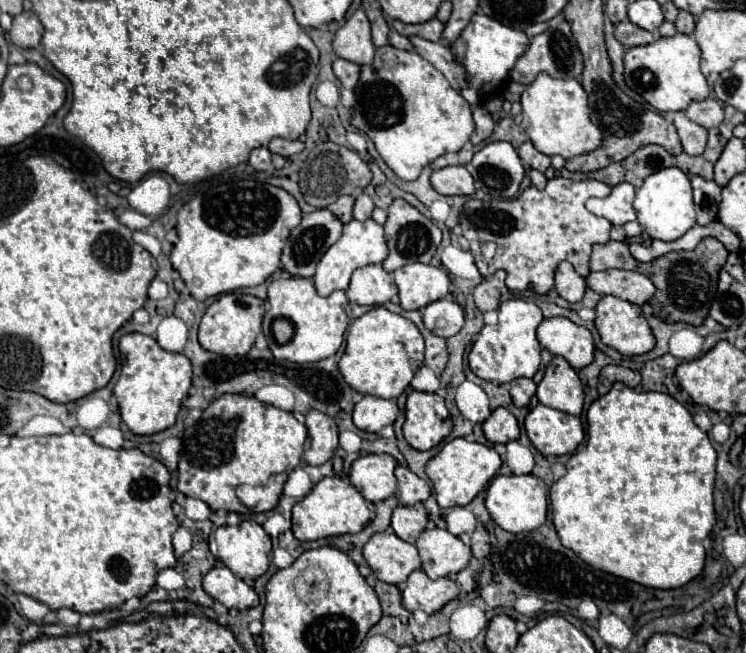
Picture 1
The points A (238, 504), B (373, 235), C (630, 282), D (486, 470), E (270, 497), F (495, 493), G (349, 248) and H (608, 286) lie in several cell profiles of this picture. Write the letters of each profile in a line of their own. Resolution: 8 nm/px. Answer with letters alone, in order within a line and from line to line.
A E
B G
C H
D
F

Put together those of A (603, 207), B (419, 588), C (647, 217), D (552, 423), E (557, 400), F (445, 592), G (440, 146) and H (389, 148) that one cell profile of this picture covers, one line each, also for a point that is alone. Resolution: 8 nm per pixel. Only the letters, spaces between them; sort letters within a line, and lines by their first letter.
A
B F
C
D
E
G H

